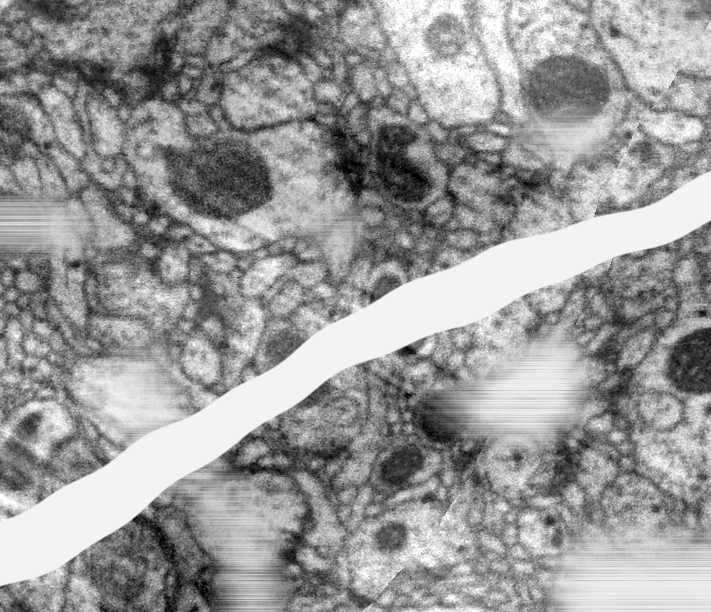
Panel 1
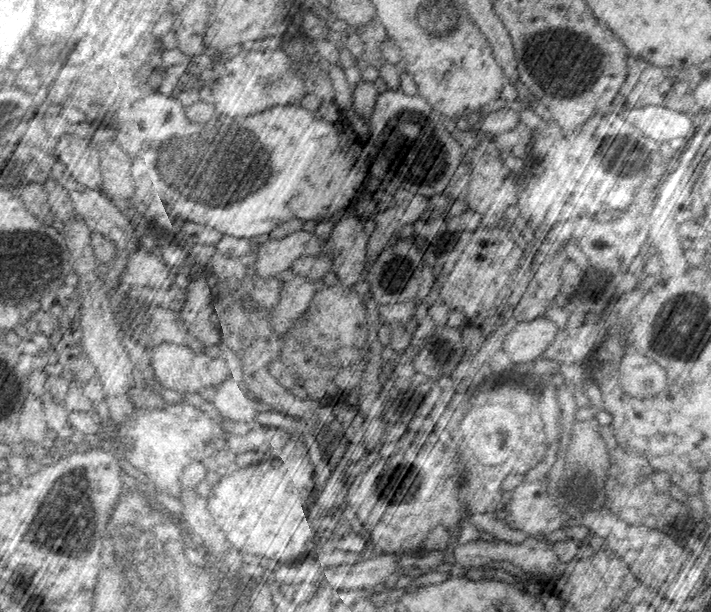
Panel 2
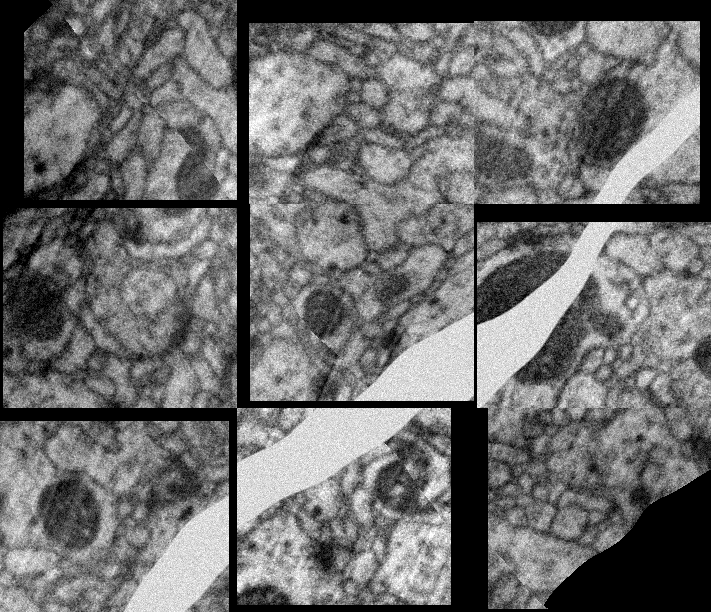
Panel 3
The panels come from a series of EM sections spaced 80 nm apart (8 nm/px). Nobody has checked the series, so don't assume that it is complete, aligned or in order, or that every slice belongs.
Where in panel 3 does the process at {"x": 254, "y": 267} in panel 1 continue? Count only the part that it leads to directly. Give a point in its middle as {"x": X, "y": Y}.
{"x": 411, "y": 278}

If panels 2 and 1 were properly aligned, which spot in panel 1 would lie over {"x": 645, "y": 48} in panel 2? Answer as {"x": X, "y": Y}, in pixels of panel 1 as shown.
{"x": 650, "y": 86}

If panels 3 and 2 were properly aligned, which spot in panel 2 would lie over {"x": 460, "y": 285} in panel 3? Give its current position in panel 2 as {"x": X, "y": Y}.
{"x": 272, "y": 208}

